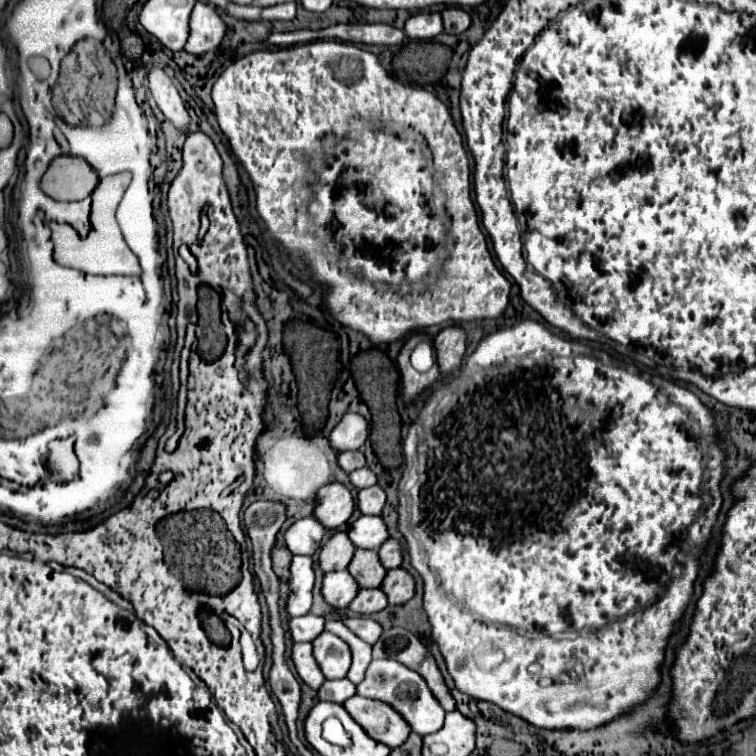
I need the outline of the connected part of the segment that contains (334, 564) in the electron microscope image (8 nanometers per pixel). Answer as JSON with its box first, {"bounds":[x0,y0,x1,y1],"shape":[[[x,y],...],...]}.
{"bounds":[321,532,355,570],"shape":[[[337,532],[321,550],[321,570],[345,570],[355,554],[355,546],[349,542],[347,532]]]}

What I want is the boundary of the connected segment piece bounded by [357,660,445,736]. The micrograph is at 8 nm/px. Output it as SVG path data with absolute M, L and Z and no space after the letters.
M373 660L365 672L365 680L357 686L357 694L367 696L367 698L377 698L377 700L391 704L411 724L413 732L417 732L421 736L433 734L433 732L441 730L441 726L445 724L445 710L437 702L437 698L433 698L425 678L421 678L421 674L417 674L415 670L409 670L401 662Z

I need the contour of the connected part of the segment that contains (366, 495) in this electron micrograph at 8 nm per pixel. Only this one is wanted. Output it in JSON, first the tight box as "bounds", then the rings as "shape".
{"bounds":[357,484,385,514],"shape":[[[379,484],[369,486],[359,490],[357,494],[357,502],[359,502],[359,510],[361,514],[381,514],[383,506],[385,506],[385,492]]]}

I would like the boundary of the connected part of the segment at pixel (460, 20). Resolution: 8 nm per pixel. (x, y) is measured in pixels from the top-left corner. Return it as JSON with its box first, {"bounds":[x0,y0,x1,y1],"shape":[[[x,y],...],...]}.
{"bounds":[441,6,471,34],"shape":[[[457,6],[445,8],[441,12],[441,18],[443,18],[447,34],[461,34],[461,32],[465,32],[471,26],[471,16],[465,10],[457,8]]]}

